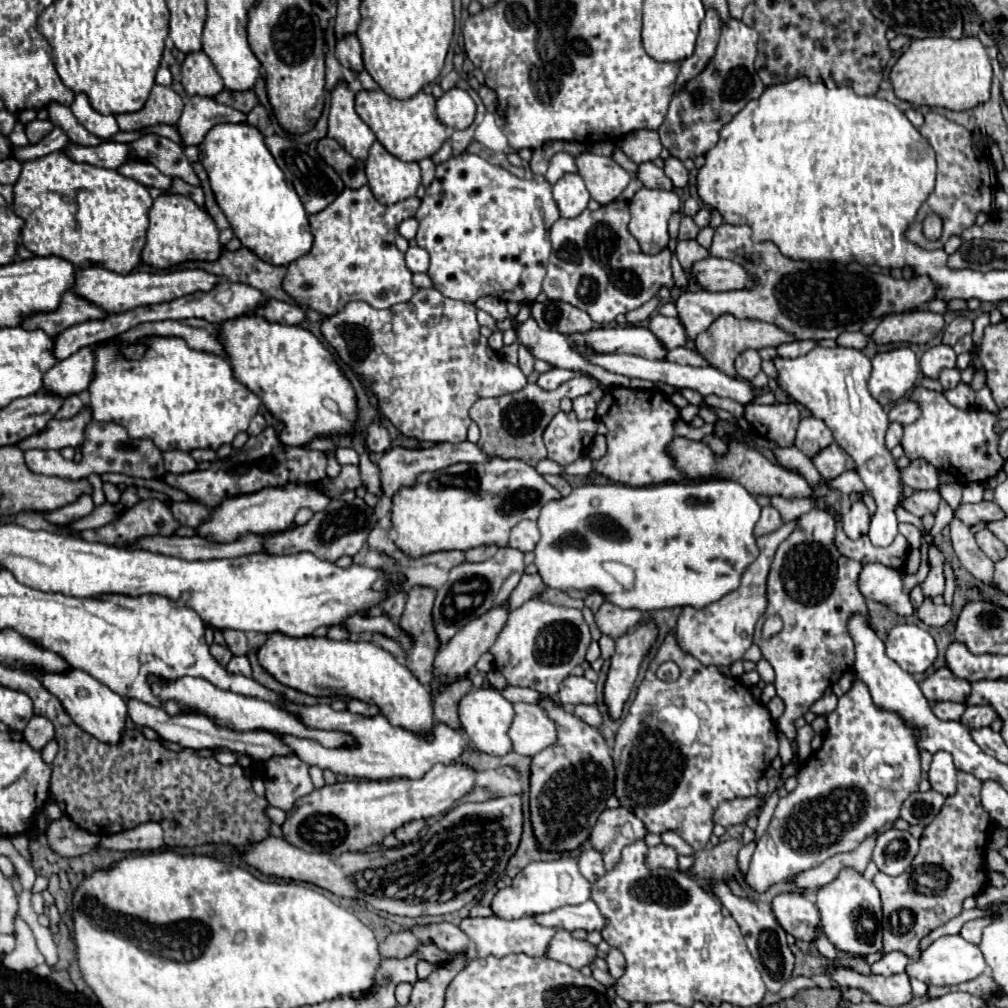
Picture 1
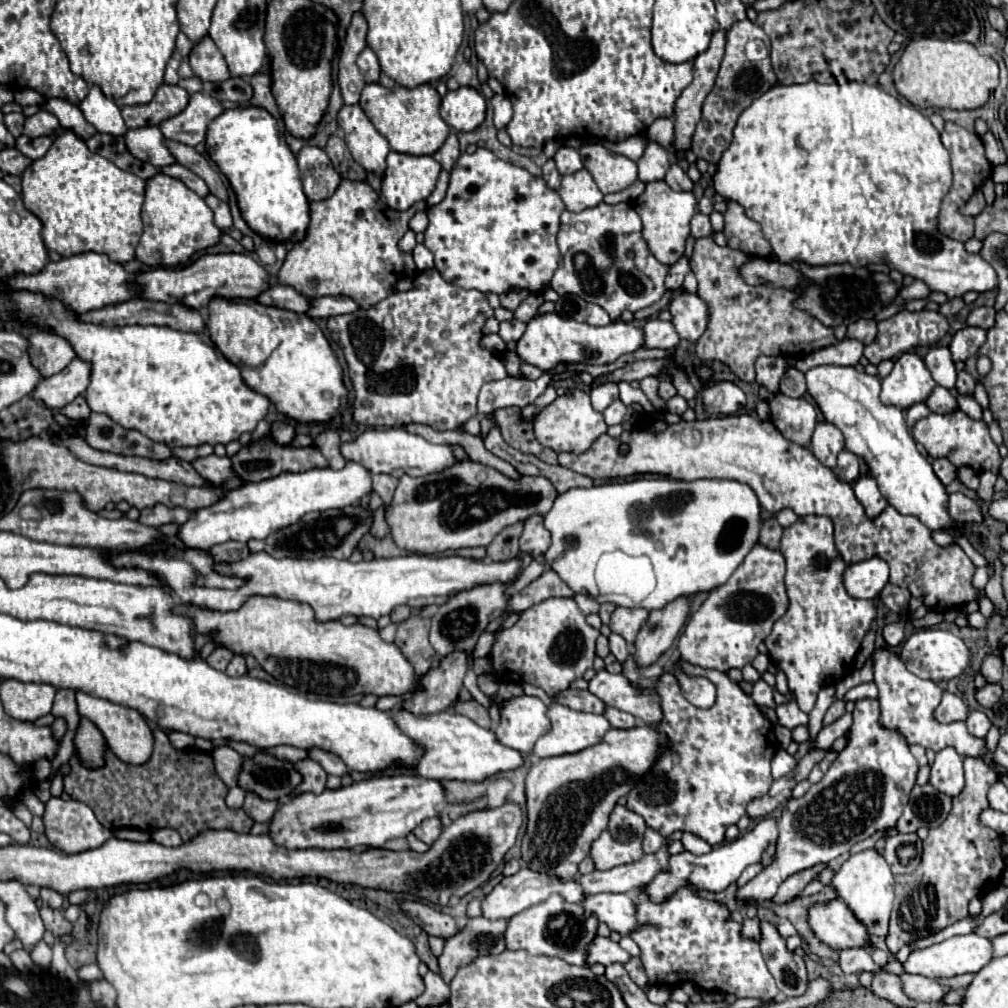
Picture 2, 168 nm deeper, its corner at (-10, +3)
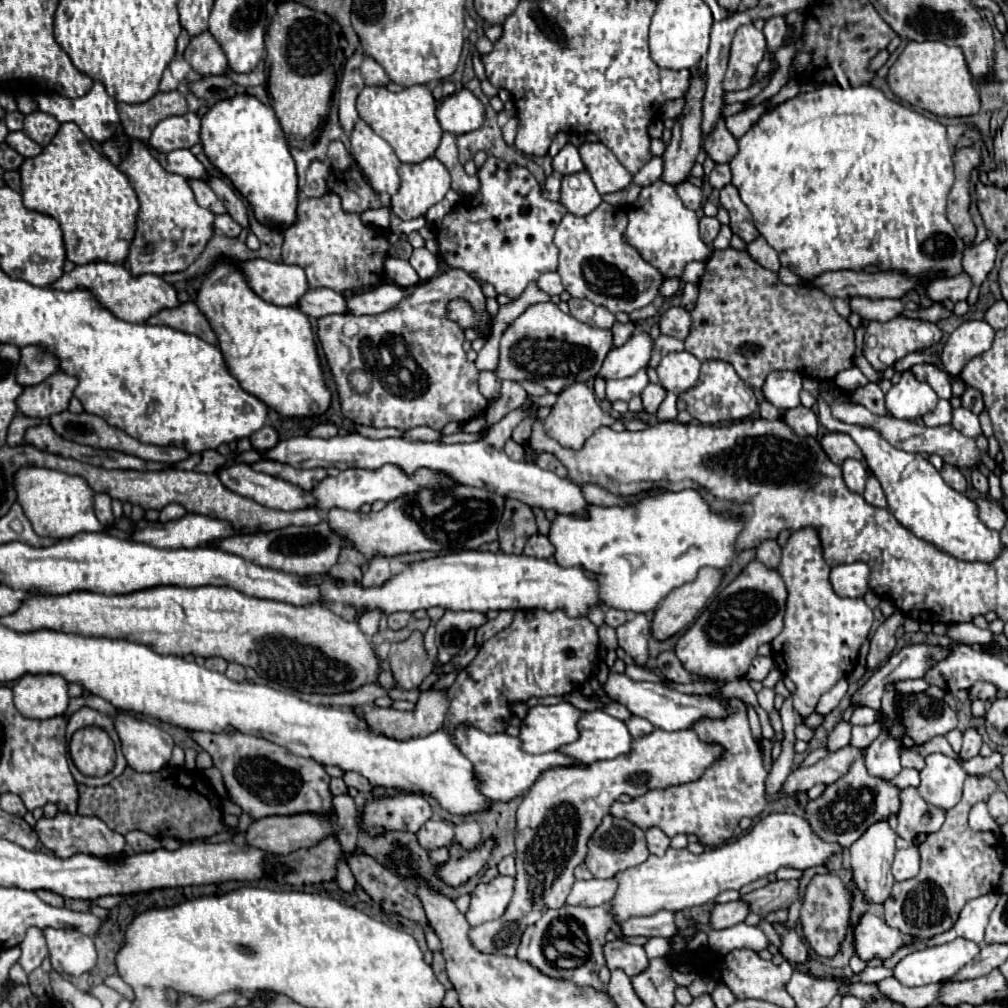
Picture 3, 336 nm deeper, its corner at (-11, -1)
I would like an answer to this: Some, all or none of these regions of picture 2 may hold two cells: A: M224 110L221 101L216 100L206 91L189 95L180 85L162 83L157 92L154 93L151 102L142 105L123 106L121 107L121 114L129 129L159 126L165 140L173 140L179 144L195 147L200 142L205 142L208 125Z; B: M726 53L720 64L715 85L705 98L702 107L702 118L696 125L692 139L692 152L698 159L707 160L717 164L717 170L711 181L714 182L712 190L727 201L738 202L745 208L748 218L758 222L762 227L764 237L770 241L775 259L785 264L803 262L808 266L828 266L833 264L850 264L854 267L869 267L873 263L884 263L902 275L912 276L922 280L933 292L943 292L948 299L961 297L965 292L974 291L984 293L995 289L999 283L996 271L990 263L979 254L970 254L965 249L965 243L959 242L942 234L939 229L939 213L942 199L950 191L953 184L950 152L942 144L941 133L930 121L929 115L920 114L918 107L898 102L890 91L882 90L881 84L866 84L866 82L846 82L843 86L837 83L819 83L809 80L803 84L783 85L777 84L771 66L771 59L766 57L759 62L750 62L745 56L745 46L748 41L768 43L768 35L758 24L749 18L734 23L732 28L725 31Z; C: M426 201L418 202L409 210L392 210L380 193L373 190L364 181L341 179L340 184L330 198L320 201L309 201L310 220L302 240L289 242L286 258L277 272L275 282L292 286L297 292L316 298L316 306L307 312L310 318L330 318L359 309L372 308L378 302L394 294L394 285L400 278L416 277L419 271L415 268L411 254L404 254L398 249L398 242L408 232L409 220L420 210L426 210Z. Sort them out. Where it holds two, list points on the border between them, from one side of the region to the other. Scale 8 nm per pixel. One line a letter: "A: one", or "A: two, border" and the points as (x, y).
A: two, border (190, 95), (182, 111), (164, 119), (159, 125)
B: two, border (777, 84), (774, 84), (756, 97), (739, 114), (732, 131), (731, 141), (717, 163)
C: two, border (316, 298), (323, 295), (347, 295), (351, 296), (360, 308)

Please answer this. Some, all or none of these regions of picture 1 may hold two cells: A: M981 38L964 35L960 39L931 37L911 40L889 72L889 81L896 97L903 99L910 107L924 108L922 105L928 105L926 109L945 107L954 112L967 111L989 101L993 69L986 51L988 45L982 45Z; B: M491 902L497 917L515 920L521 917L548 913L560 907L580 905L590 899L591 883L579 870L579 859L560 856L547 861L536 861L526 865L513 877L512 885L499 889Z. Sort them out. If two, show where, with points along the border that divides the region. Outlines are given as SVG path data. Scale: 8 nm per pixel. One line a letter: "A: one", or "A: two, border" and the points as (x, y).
A: one
B: one

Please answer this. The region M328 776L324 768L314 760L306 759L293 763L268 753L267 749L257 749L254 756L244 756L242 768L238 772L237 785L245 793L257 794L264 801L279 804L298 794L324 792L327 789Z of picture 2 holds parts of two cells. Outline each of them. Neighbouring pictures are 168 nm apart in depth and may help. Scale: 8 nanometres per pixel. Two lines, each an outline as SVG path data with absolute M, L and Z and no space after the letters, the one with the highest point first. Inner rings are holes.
M257 749L254 756L244 756L237 785L245 793L257 794L264 801L279 804L291 798L302 779L293 761L282 760L267 749Z
M311 759L300 760L295 762L295 768L302 773L303 779L302 783L294 789L291 797L304 793L320 794L327 789L329 775L318 762Z

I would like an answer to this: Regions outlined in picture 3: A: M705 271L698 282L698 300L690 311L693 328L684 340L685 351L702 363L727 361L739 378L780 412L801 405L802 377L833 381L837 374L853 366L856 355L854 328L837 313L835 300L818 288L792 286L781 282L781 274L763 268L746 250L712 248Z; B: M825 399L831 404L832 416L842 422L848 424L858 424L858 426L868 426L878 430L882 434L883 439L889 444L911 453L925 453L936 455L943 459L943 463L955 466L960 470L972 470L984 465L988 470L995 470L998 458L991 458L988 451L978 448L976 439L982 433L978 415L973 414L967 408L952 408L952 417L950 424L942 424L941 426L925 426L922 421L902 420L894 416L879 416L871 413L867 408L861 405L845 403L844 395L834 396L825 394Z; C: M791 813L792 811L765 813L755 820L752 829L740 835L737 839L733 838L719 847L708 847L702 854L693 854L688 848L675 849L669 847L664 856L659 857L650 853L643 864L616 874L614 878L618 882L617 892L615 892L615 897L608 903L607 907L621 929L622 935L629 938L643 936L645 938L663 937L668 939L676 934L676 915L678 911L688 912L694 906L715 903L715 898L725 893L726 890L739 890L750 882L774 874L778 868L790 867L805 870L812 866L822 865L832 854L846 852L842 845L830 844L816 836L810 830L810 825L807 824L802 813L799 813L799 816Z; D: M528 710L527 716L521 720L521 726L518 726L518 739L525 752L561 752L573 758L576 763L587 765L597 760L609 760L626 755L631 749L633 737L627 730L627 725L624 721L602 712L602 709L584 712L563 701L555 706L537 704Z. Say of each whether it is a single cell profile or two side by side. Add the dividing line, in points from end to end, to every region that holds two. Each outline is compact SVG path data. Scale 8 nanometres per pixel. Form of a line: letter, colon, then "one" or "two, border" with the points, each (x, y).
A: two, border (802, 376), (797, 371), (773, 370), (764, 379), (760, 390)
B: two, border (949, 425), (952, 425), (964, 435), (975, 439)
C: two, border (675, 915), (671, 911), (663, 909), (649, 915), (631, 916), (623, 921), (616, 922)
D: two, border (582, 711), (577, 721), (577, 738), (563, 744), (556, 750)

